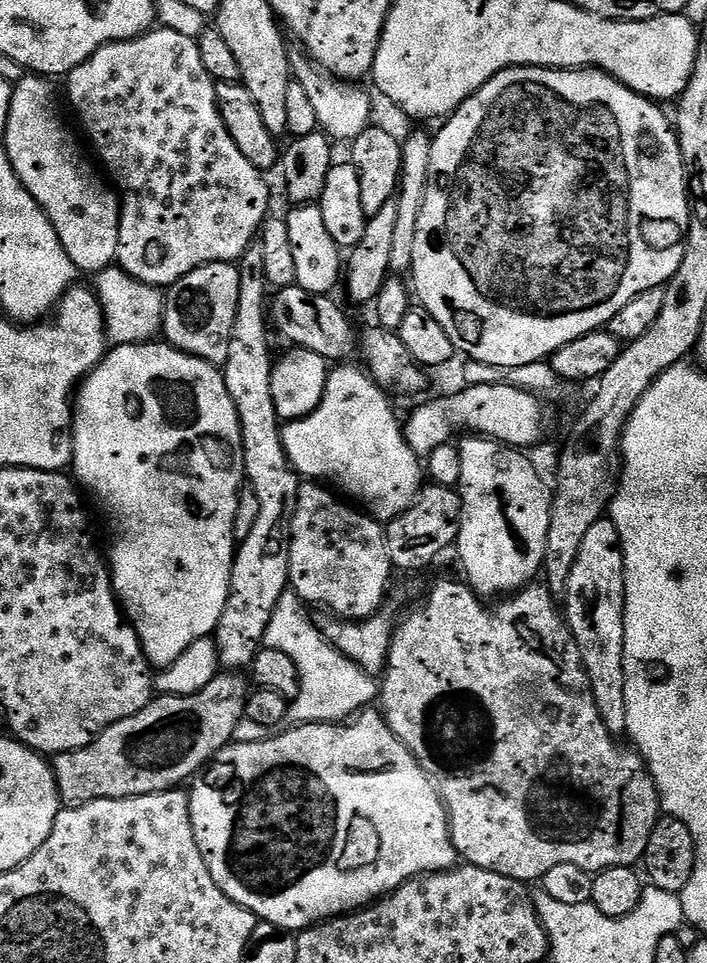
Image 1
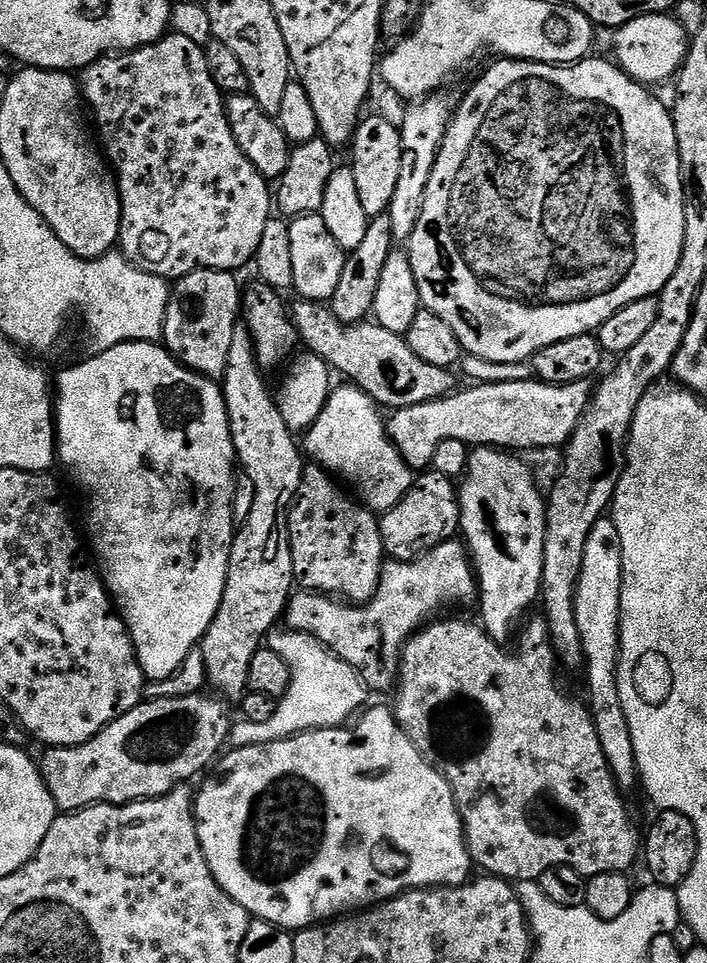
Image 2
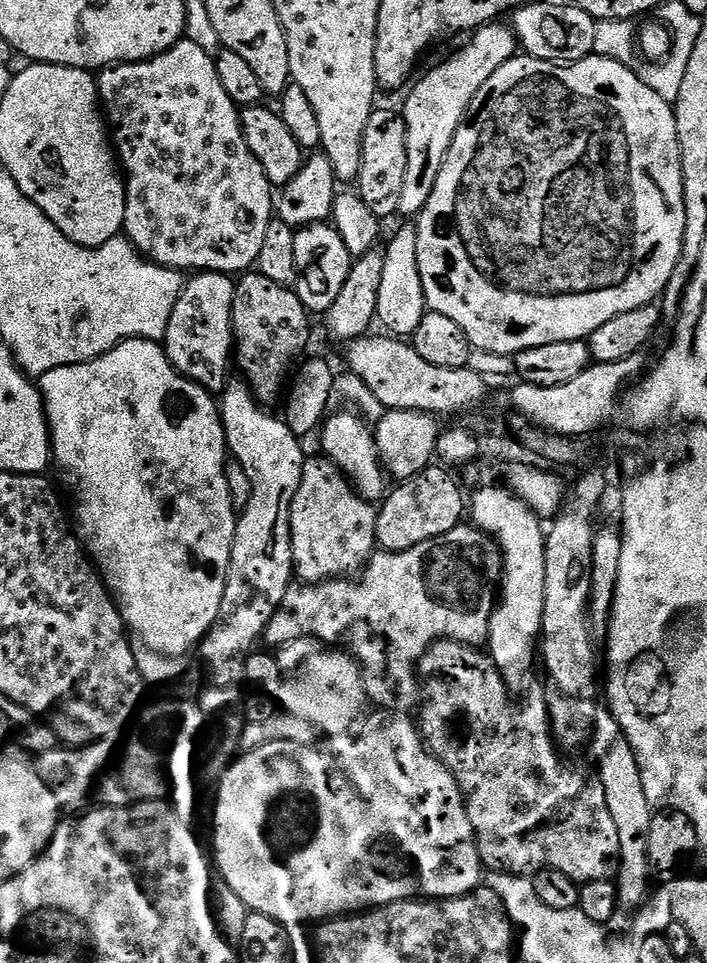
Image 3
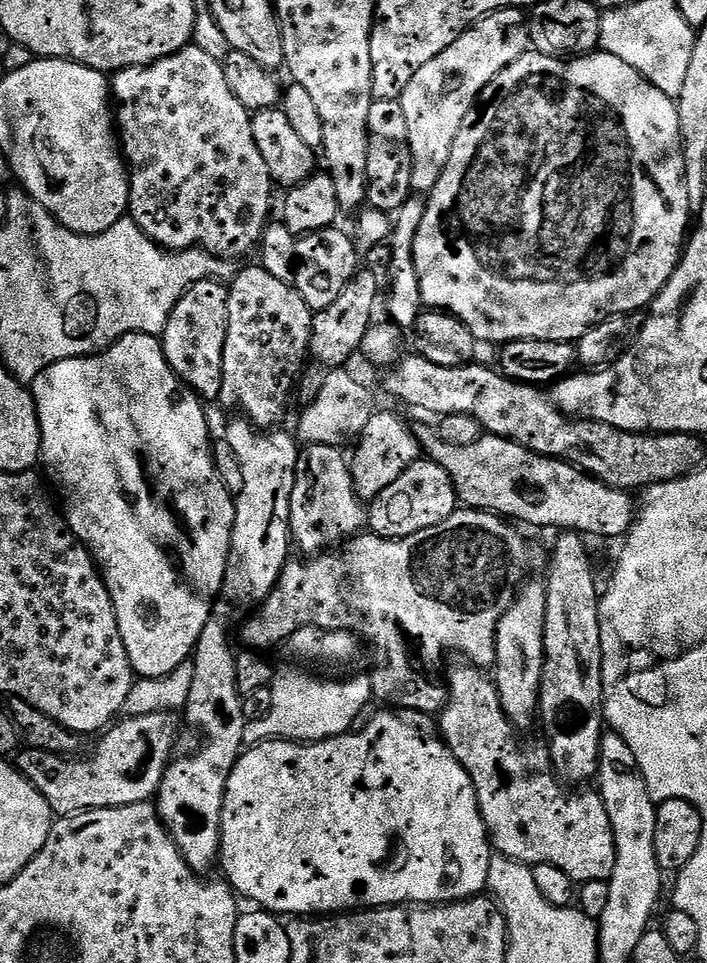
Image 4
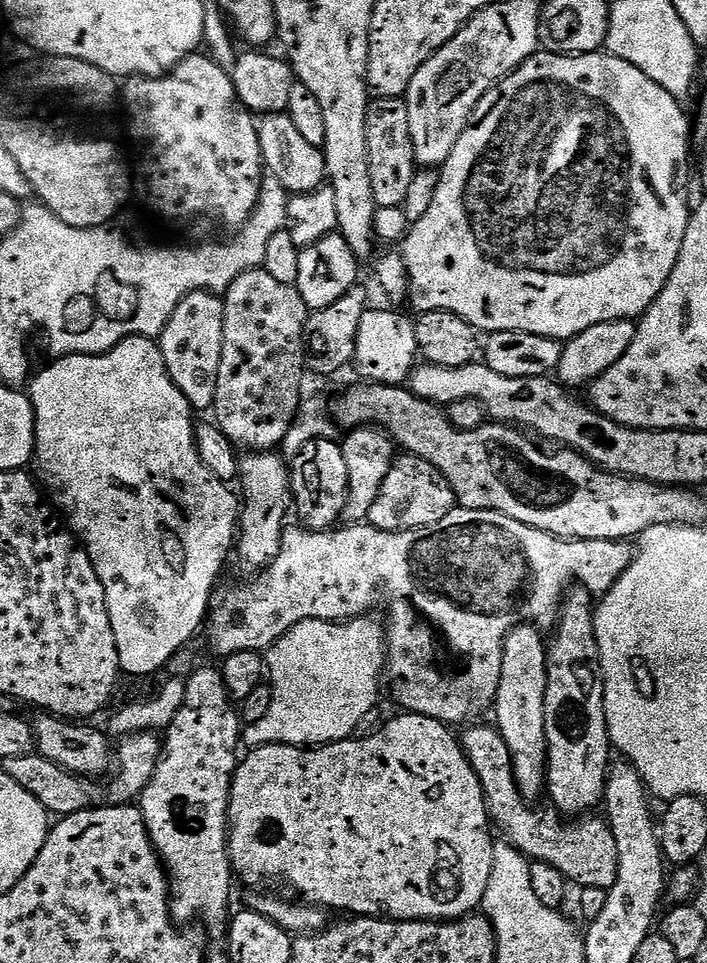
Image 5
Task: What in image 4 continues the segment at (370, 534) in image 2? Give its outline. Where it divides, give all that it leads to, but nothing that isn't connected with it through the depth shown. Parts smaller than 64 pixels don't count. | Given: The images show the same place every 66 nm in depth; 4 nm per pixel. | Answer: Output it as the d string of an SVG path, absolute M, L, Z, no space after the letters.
M307 445L300 448L294 478L294 494L290 494L291 539L304 554L319 554L335 549L359 536L366 528L366 504L356 493L349 461L334 445Z

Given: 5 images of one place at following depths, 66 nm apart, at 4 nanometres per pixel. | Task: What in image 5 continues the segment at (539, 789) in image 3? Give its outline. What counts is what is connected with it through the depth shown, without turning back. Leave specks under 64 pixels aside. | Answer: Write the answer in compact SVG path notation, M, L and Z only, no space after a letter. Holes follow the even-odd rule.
M468 726L463 729L462 732L462 743L464 745L464 752L468 755L468 761L470 762L470 766L474 770L474 774L478 774L478 782L482 786L482 790L484 791L484 797L486 798L486 802L488 803L488 815L490 817L491 823L493 825L497 824L498 827L501 828L502 831L505 832L507 843L512 844L518 851L520 851L524 856L527 856L529 861L535 862L538 860L547 859L552 863L553 866L558 869L558 871L565 876L569 882L573 885L579 886L580 888L612 888L614 886L614 882L618 882L618 854L620 851L618 850L618 842L614 842L614 834L612 833L612 829L608 827L607 823L603 819L600 820L588 820L592 818L576 818L571 822L565 822L560 813L556 811L556 809L552 806L546 806L546 808L536 808L535 803L529 802L525 796L518 790L518 786L516 785L516 779L514 778L514 770L512 769L512 755L510 754L510 750L506 746L506 742L502 738L502 734L492 726L489 728L472 728L476 726ZM564 823L564 824L563 824ZM544 840L552 840L548 844L548 853L544 853Z

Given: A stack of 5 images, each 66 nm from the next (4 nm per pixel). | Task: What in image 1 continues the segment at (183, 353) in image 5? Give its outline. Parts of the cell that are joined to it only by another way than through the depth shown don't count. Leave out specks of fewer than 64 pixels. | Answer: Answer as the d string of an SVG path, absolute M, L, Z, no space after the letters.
M235 263L203 264L167 289L162 336L173 348L223 366L230 354L234 318L238 314L240 270Z

